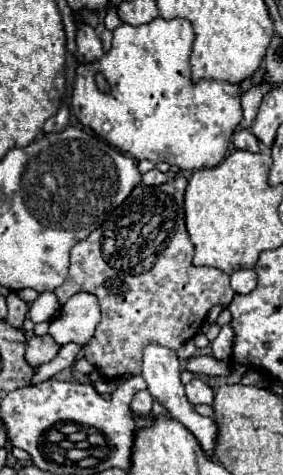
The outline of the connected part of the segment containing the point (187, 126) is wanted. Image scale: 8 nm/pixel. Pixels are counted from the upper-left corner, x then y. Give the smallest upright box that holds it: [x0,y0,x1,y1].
[74,16,242,170]

